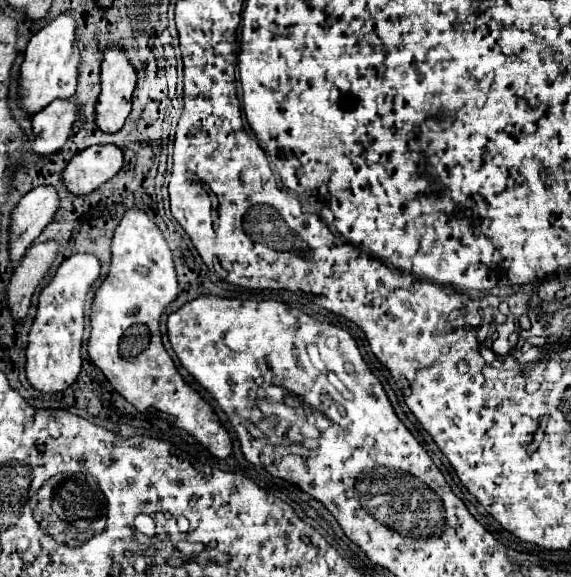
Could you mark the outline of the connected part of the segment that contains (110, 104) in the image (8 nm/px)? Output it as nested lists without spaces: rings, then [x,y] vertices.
[[[119,45],[105,51],[101,65],[101,93],[95,105],[95,123],[105,133],[117,133],[131,111],[137,73]]]

